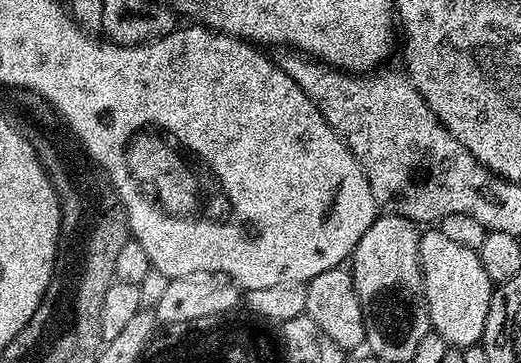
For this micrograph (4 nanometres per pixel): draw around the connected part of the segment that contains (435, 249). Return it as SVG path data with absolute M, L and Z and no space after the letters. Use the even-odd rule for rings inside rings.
M439 227L426 229L429 230L421 233L419 259L432 332L443 335L450 347L478 344L485 336L487 311L495 283L487 271L483 271L478 250L459 247L459 243L447 239Z

